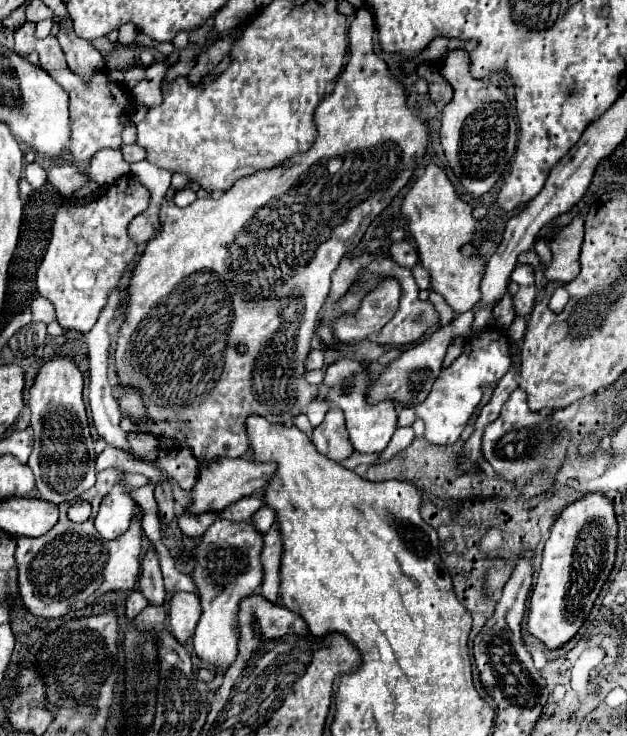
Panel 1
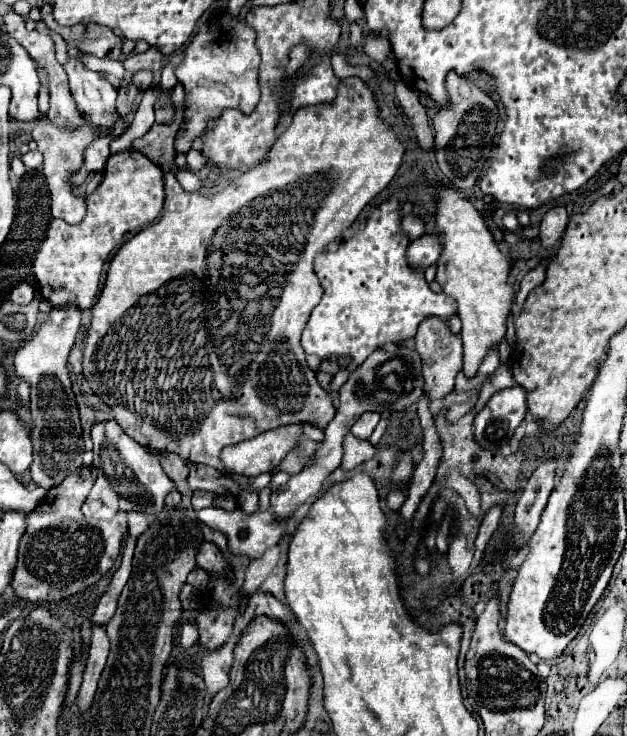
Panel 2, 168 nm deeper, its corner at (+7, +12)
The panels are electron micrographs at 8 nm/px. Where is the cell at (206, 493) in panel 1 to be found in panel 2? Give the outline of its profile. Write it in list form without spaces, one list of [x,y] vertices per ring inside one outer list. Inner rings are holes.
[[[280,426],[268,432],[262,432],[260,436],[240,442],[232,448],[224,448],[222,462],[226,470],[232,474],[256,478],[258,474],[264,474],[272,468],[276,468],[290,450],[298,444],[302,436],[302,426]]]

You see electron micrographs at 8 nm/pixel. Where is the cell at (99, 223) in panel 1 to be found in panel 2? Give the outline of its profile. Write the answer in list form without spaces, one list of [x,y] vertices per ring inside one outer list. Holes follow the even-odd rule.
[[[122,150],[108,158],[104,180],[86,196],[86,218],[70,226],[64,220],[52,220],[34,260],[34,274],[42,298],[52,306],[76,304],[80,310],[92,308],[106,260],[124,242],[130,230],[152,224],[164,206],[164,172],[138,150]]]

